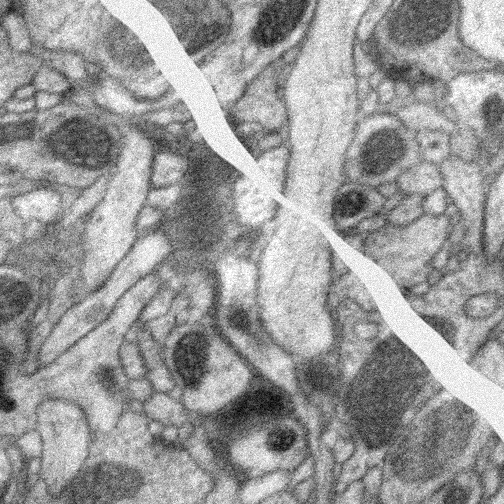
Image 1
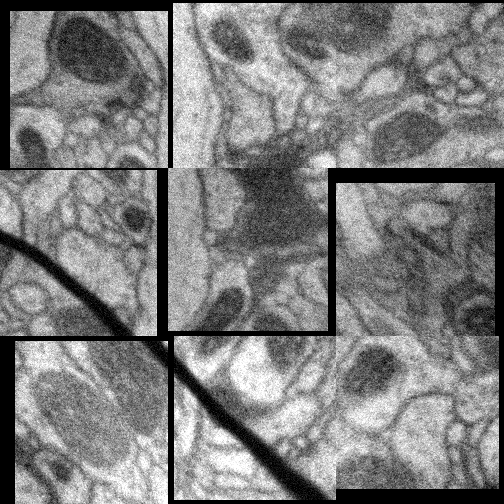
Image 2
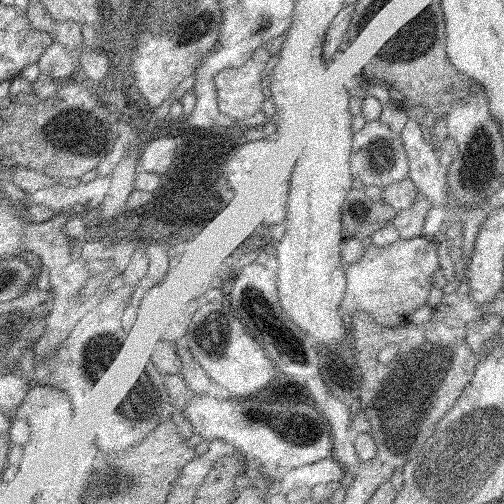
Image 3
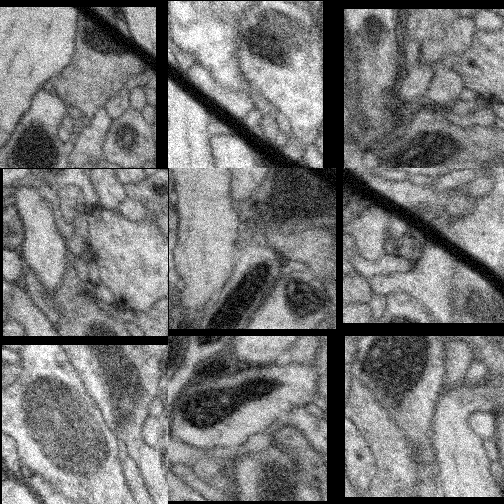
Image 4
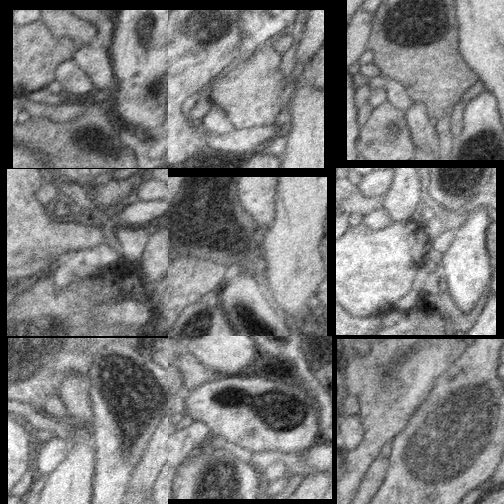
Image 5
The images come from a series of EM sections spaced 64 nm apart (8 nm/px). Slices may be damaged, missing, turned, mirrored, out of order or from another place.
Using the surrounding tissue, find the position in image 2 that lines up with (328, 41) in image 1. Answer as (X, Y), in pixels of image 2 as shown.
(183, 69)

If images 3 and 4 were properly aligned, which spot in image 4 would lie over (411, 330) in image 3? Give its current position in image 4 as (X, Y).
(117, 310)

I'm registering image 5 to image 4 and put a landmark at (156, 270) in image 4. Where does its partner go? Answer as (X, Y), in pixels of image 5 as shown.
(349, 274)

